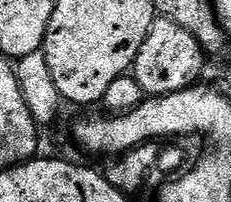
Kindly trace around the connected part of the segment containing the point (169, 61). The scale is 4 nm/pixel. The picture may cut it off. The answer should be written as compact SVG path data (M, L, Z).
M154 18L151 29L147 33L147 41L143 41L143 49L135 57L131 68L133 79L145 91L146 96L170 95L194 86L205 67L207 56L202 51L199 41L183 29L183 25L175 25L175 21Z

